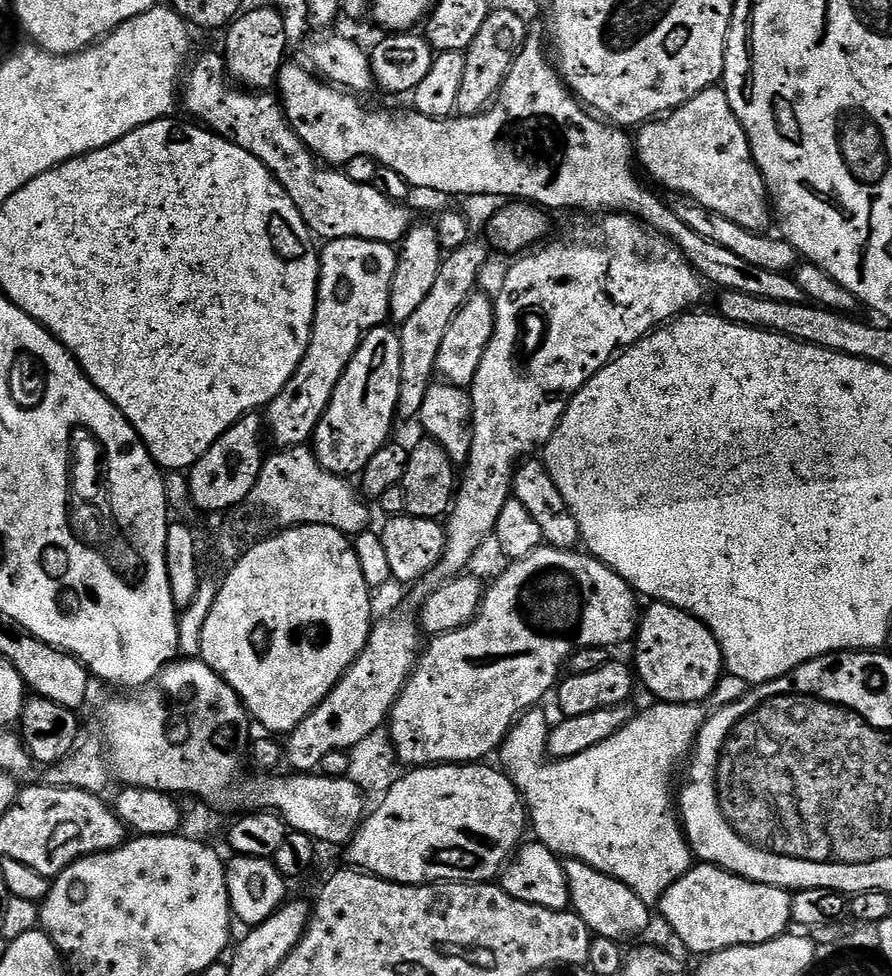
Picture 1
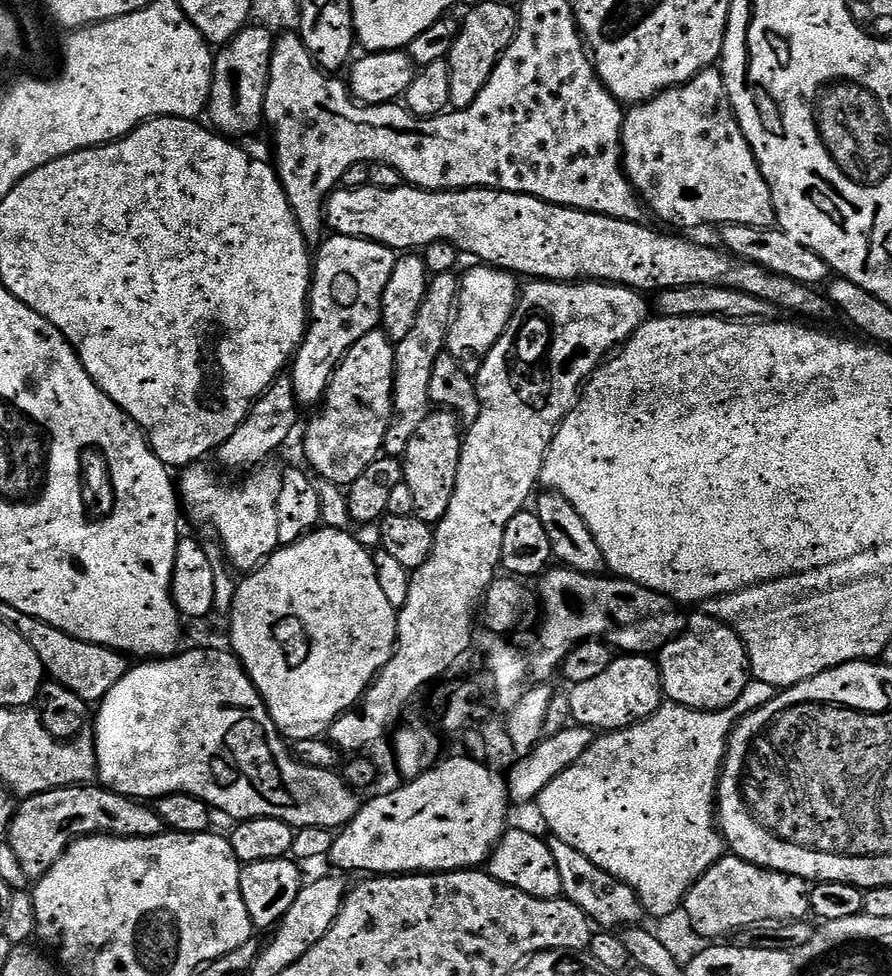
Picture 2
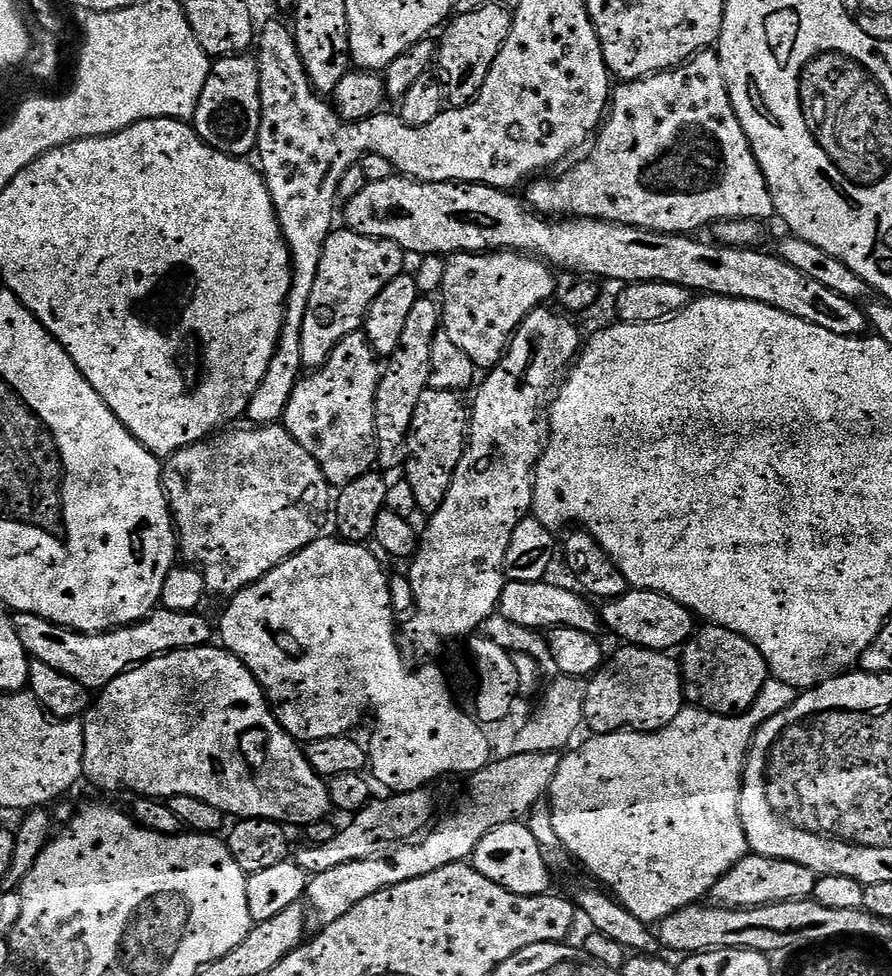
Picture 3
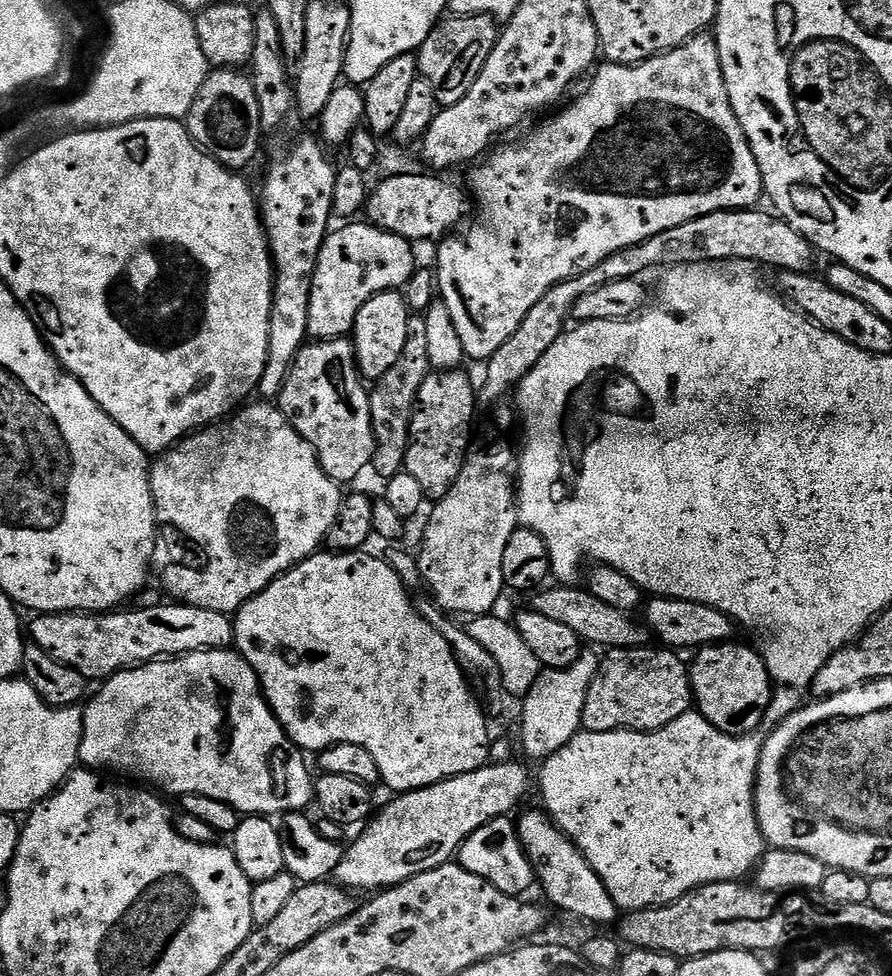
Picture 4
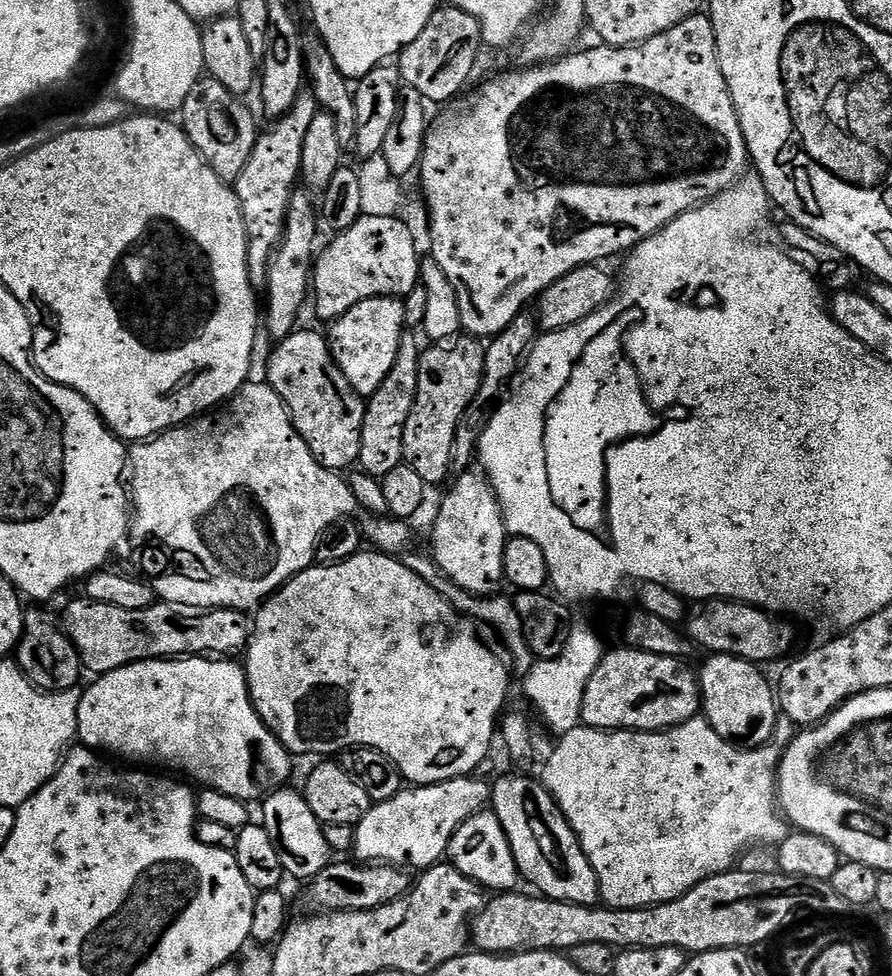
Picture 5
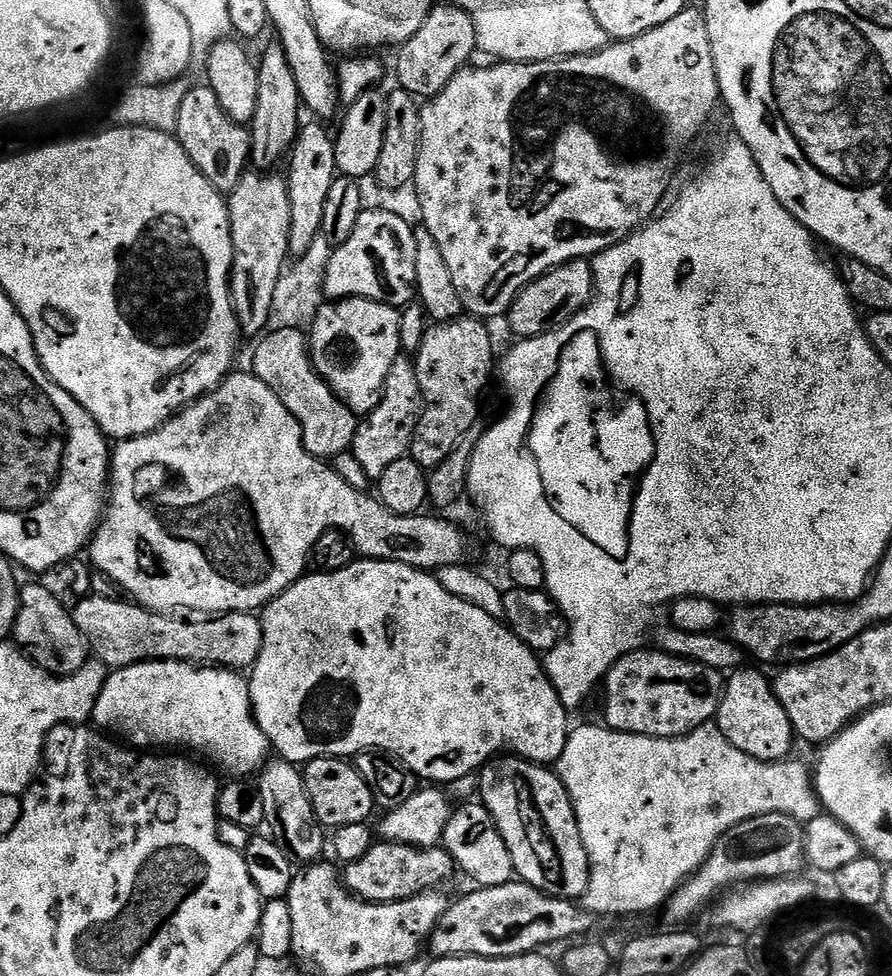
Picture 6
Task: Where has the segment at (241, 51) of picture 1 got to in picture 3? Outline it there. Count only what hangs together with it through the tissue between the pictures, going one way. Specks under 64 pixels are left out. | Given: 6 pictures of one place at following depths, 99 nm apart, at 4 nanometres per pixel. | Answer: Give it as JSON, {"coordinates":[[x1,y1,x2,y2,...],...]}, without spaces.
{"coordinates":[[255,55,221,56,213,63,206,86,202,86,202,98,198,98,190,123,214,151,248,158,256,152,261,114,260,67]]}

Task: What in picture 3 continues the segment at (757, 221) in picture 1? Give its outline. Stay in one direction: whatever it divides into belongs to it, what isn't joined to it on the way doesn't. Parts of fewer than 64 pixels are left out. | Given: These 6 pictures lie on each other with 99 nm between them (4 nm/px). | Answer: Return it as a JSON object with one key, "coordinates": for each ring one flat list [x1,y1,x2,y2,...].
{"coordinates":[[712,50,702,51,668,72,617,83,610,92,604,123,587,152,585,160,578,161,557,180,536,178,527,185,527,203,539,215,606,220,609,224,645,228,647,232,692,234,695,228,712,226,721,220,768,222,776,211,768,184,730,102,720,57]]}

